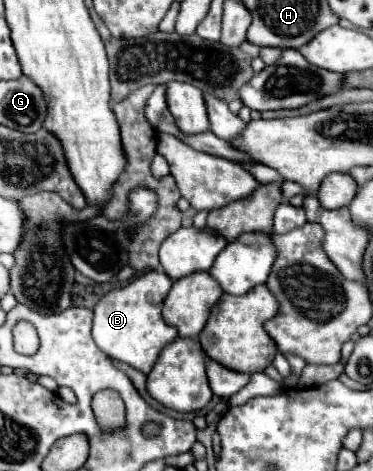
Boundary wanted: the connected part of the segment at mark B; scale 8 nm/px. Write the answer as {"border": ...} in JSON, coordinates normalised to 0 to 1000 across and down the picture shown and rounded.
{"border":[[[389,577],[351,603],[298,616],[255,650],[249,718],[260,735],[298,760],[335,769],[383,794],[399,794],[437,735],[469,722],[475,696],[448,688],[432,671],[432,645],[458,616],[464,594],[442,577]]]}

